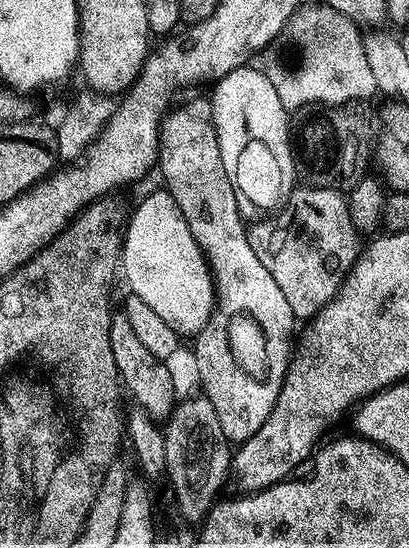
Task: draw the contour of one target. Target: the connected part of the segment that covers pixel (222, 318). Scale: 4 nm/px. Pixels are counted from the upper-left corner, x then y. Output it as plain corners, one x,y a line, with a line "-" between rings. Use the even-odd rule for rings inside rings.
209,99
190,100
187,104
176,108
167,111
163,119
158,145
158,160
162,162
164,160
183,160
186,164
167,170
164,188
176,202
184,222
188,222
188,230
192,230
192,238
196,238
199,250
210,265
210,274
215,278
214,310
201,332
197,333
192,349
199,367
201,391
214,394
210,396
212,406
221,409
218,416
222,431
226,432
228,441
241,442
252,438
255,428
264,426
266,415
272,410
280,394
282,379
286,377
286,365
292,355
290,332
296,327
296,321
290,314
290,307
287,300
284,299
284,294
280,294
280,286
276,286
272,274
264,270
263,264
252,251
248,224
247,221
242,221
241,210
234,208
236,193
232,174
224,170
224,166
218,162
221,161
222,155
220,154
218,130
214,127
214,109
211,101
-
241,404
246,412
238,413
238,407

